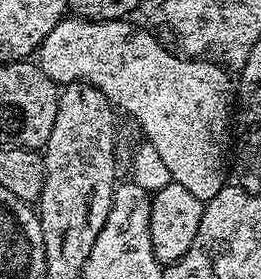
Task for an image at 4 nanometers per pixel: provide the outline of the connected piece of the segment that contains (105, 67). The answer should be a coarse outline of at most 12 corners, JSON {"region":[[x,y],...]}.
{"region":[[64,18],[54,84],[83,81],[139,123],[172,181],[229,180],[237,88],[122,20]]}

